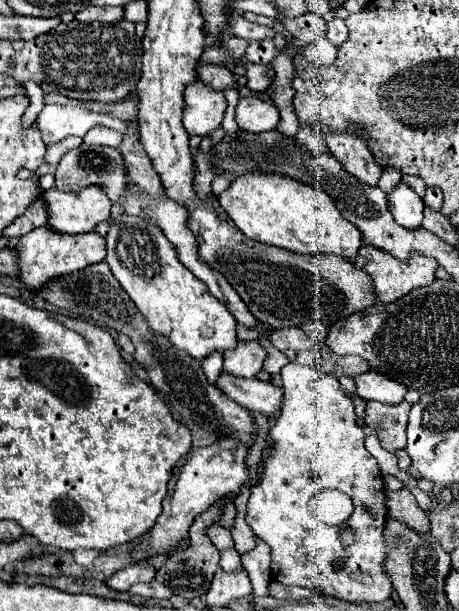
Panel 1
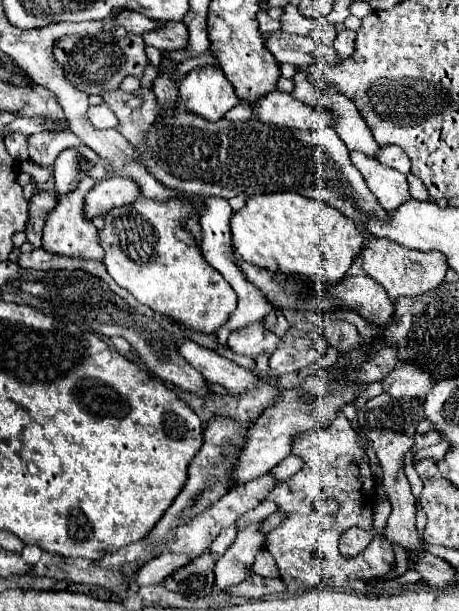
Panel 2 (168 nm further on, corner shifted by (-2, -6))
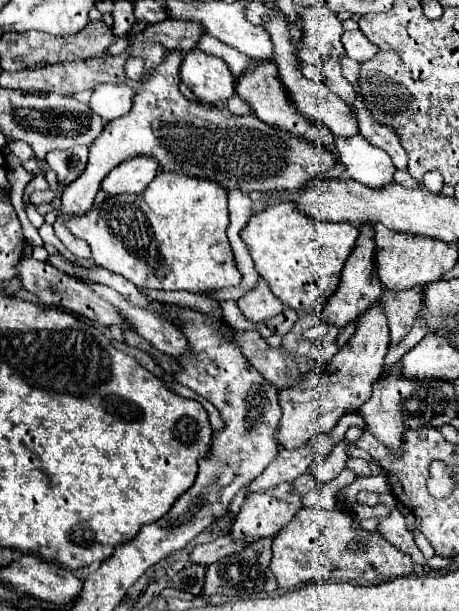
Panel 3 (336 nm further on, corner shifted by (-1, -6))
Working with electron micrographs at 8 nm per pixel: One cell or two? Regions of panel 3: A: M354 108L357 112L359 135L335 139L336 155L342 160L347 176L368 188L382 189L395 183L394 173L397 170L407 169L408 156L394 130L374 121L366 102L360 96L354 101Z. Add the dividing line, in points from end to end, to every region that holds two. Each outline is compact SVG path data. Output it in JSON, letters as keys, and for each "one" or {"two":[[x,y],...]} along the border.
{"A":{"two":[[359,135],[372,145],[381,148],[397,169]]}}

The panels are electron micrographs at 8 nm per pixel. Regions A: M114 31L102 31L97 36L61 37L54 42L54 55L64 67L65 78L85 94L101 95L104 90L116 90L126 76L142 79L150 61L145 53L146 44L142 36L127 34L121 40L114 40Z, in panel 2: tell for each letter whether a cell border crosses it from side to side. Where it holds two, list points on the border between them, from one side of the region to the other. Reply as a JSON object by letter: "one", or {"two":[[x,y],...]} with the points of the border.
{"A":"one"}

